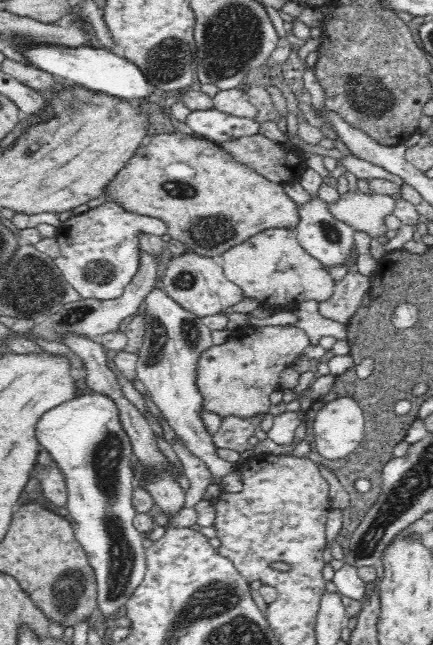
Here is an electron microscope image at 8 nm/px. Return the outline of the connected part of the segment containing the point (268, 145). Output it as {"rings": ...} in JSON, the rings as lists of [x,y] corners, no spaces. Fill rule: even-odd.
{"rings":[[[259,133],[223,142],[221,147],[237,162],[279,184],[298,181],[307,167],[302,152],[278,145]]]}

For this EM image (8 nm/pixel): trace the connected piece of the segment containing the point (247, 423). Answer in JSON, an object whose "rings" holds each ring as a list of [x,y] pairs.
{"rings":[[[266,413],[256,414],[250,418],[239,416],[222,418],[218,431],[213,434],[213,445],[217,448],[236,450],[239,453],[251,448],[248,438],[254,436],[254,431],[259,428],[265,415]]]}

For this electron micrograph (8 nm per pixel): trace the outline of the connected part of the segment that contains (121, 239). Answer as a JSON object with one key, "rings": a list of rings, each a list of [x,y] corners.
{"rings":[[[106,200],[87,212],[73,214],[58,227],[55,239],[61,254],[54,260],[56,267],[82,299],[108,301],[120,298],[140,266],[138,234],[146,233],[161,237],[168,233],[166,223],[158,218],[131,213],[114,201]]]}

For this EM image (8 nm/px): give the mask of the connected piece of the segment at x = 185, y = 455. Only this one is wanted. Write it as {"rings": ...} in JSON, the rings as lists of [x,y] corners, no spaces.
{"rings":[[[174,440],[171,445],[182,462],[190,483],[188,491],[185,492],[184,508],[193,508],[200,500],[204,500],[206,488],[214,482],[207,464],[200,457],[192,454],[182,442]]]}

